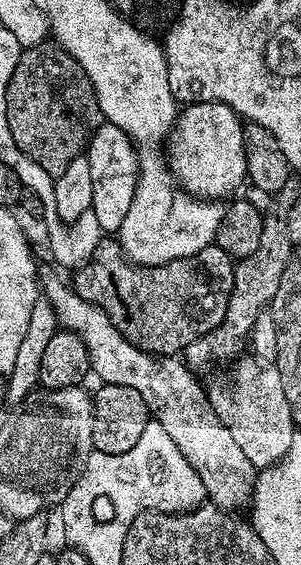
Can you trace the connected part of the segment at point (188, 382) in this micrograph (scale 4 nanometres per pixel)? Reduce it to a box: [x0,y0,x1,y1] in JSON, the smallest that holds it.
[42,275,258,512]

